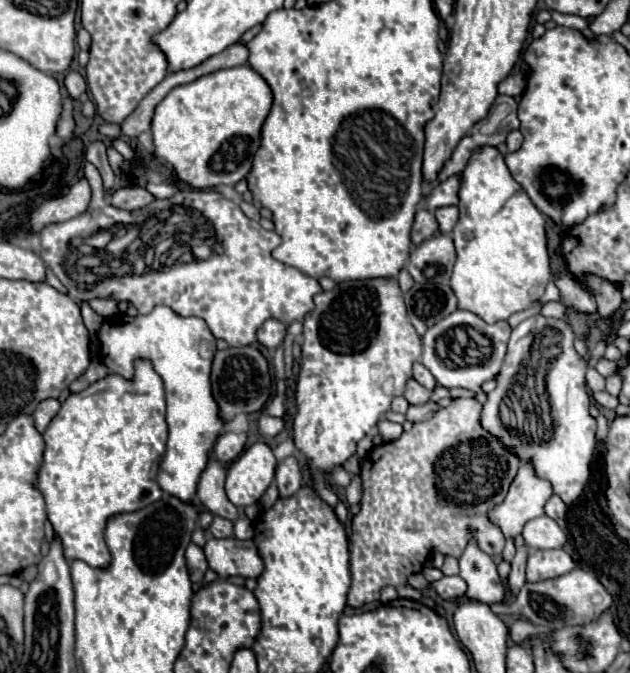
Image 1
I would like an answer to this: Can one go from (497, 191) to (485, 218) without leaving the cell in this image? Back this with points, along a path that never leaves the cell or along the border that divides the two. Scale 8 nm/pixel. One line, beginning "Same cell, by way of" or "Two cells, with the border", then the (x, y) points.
Same cell, by way of (490, 205)

